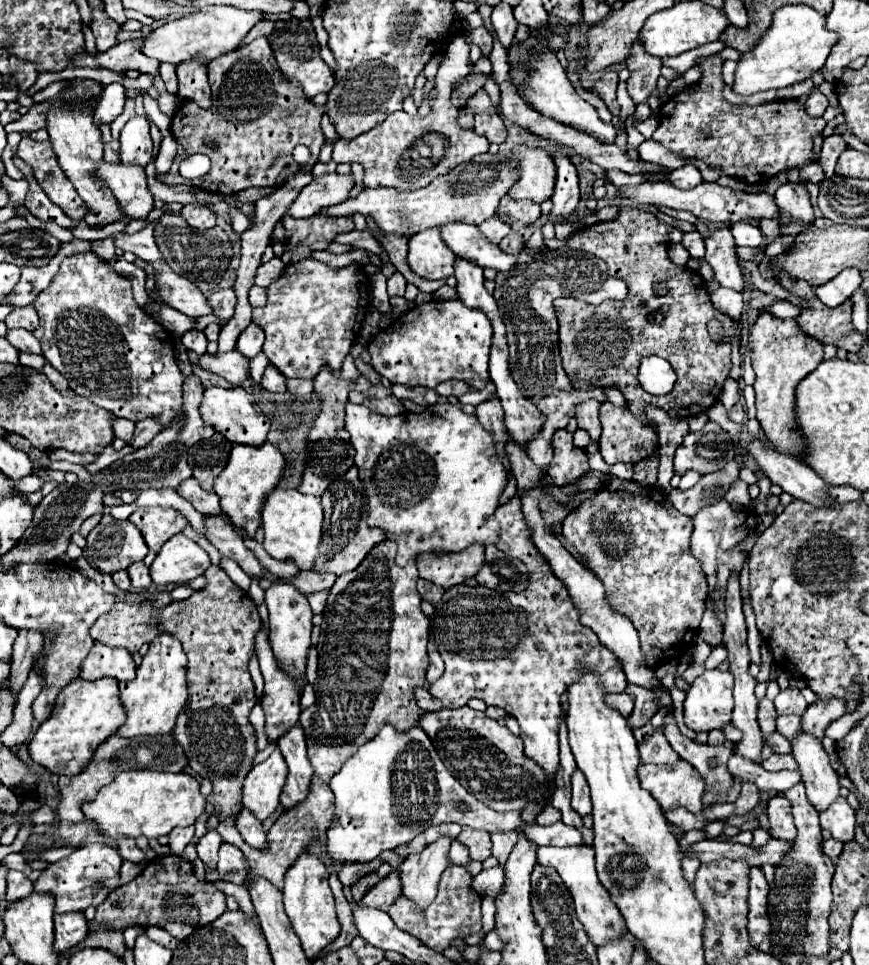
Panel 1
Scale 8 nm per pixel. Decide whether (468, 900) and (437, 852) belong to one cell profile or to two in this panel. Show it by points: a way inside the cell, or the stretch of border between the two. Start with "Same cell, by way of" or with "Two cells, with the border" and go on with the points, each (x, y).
Two cells, with the border (401, 895), (411, 899), (411, 902), (414, 902), (415, 906), (418, 906), (420, 909), (426, 910), (435, 900), (440, 879), (450, 863)

